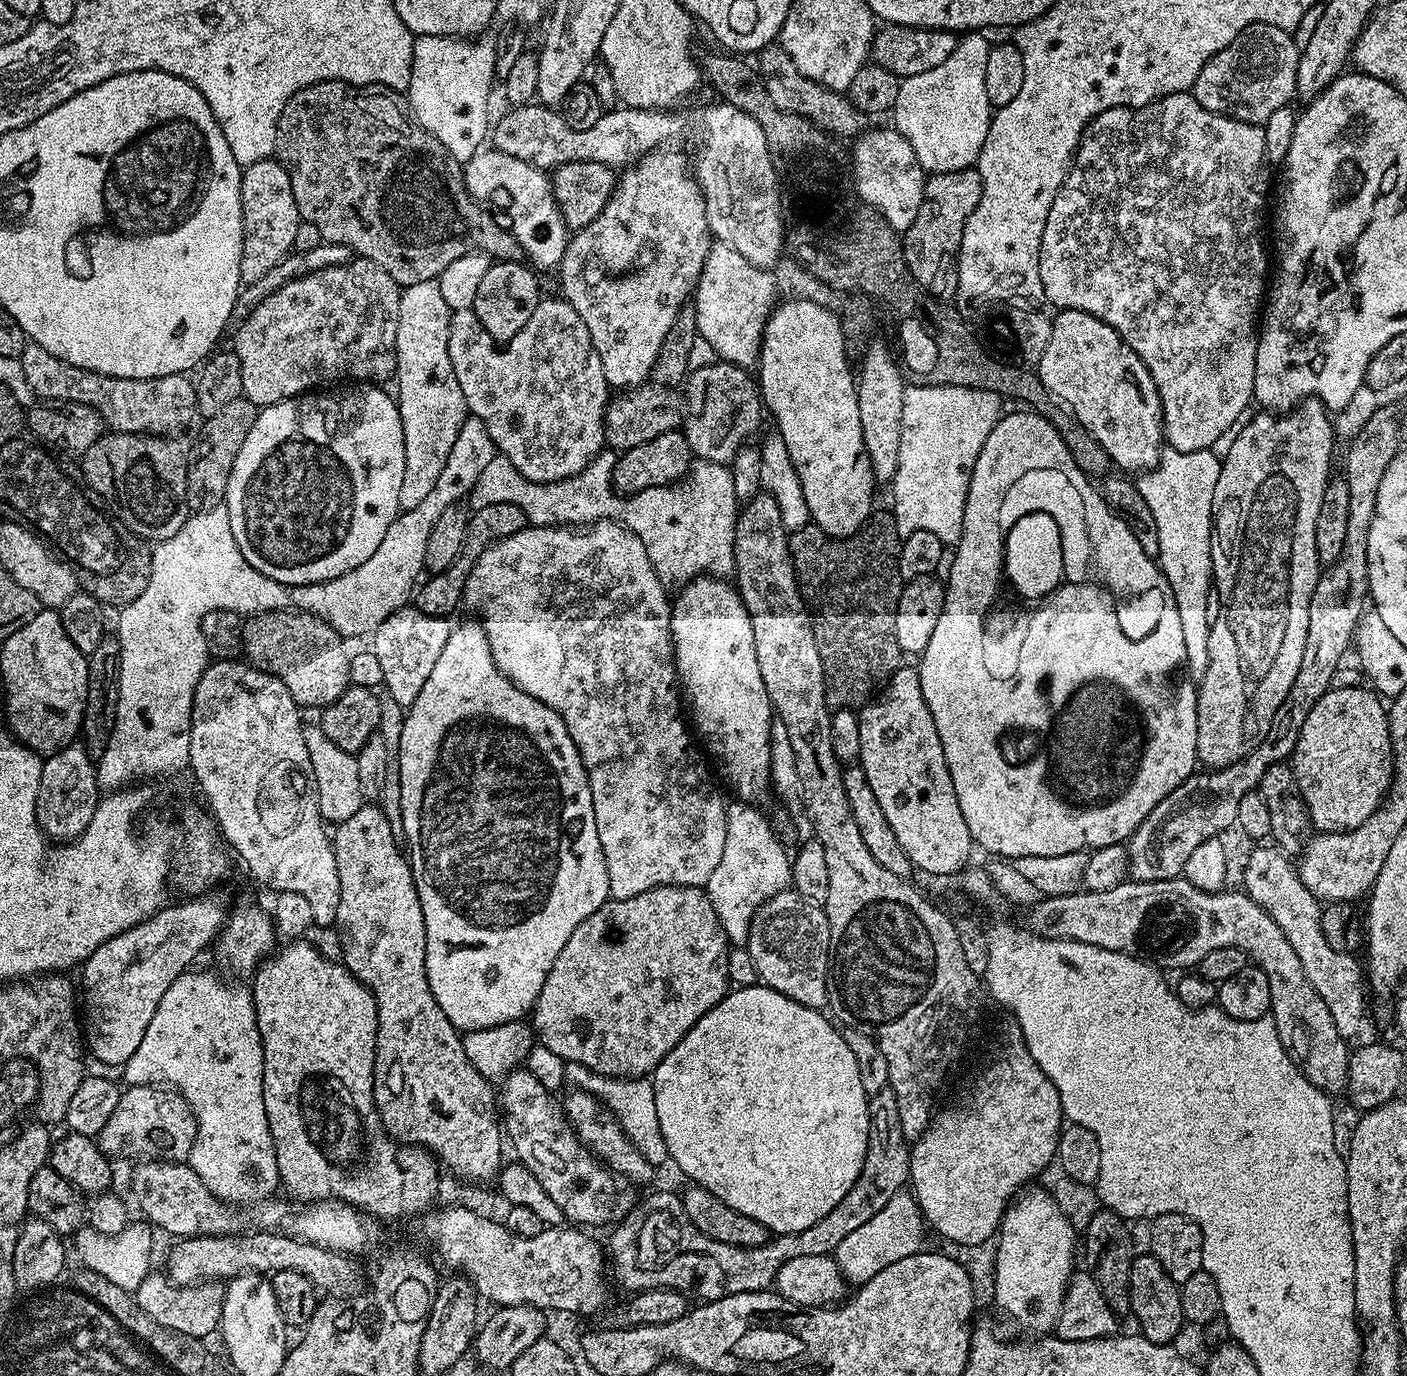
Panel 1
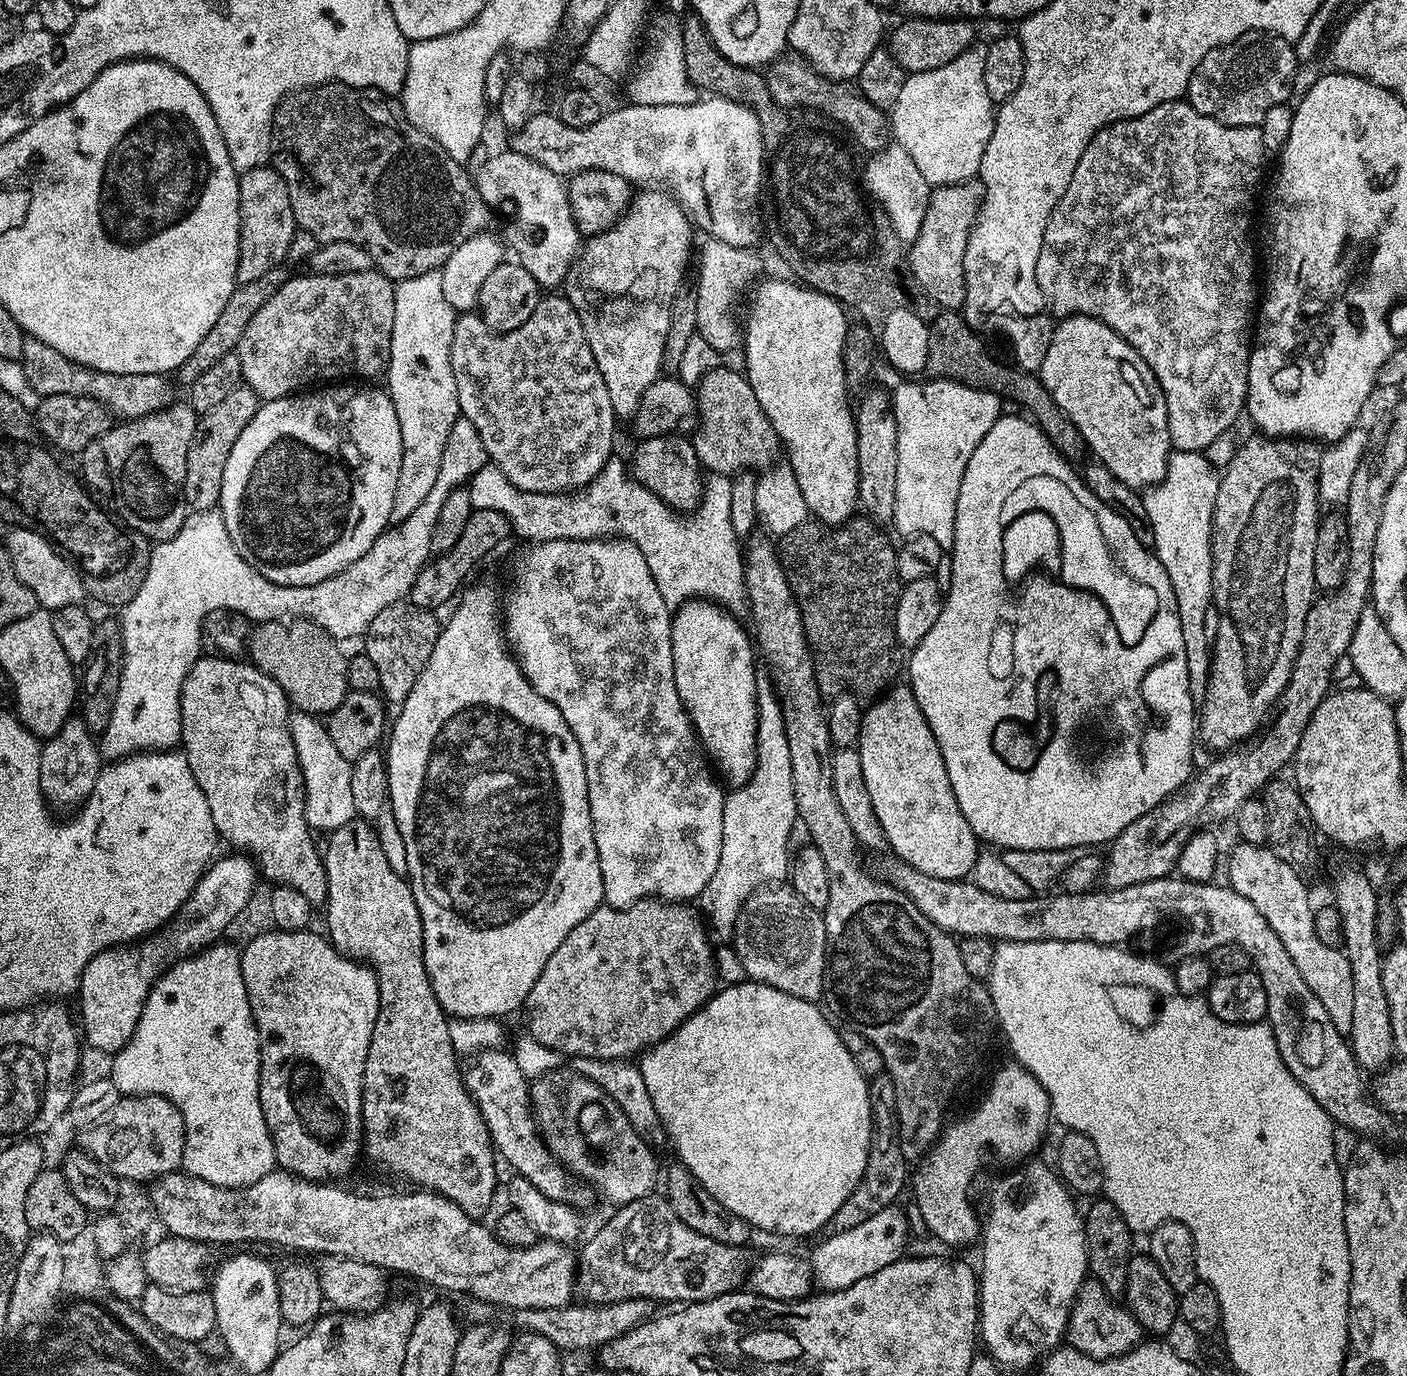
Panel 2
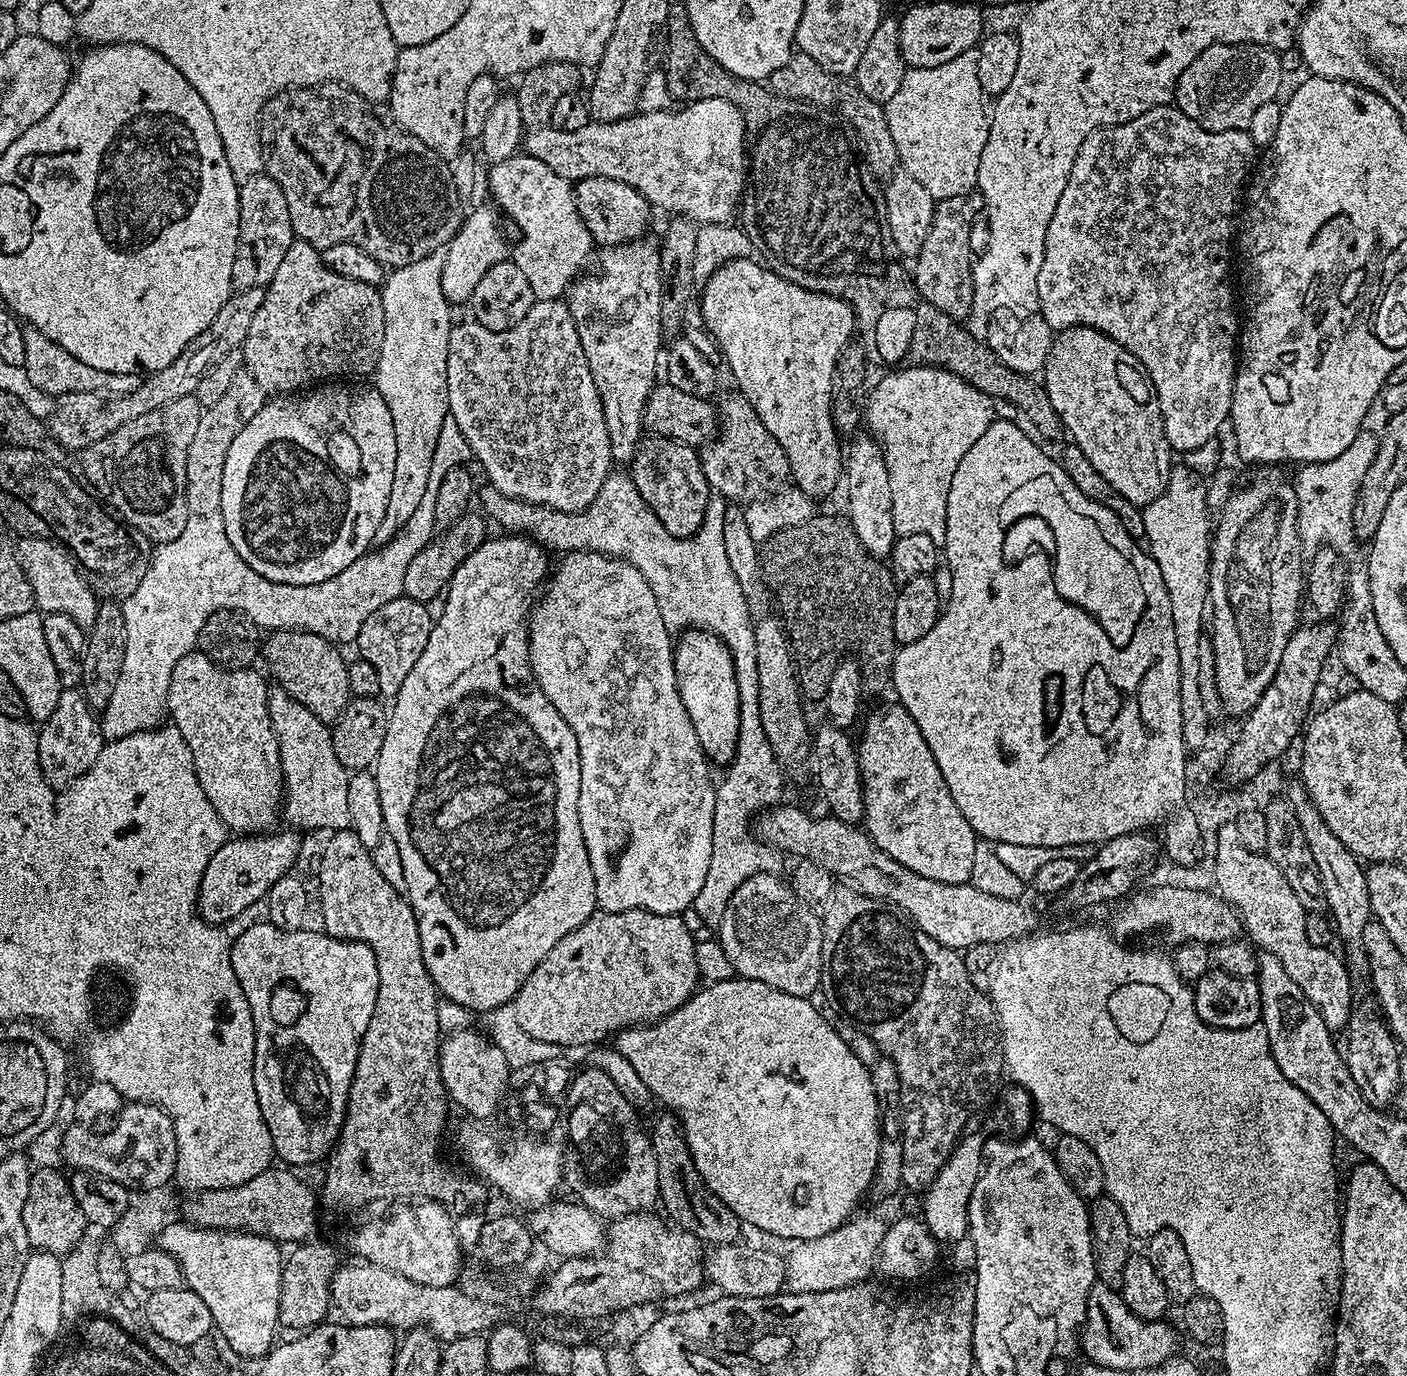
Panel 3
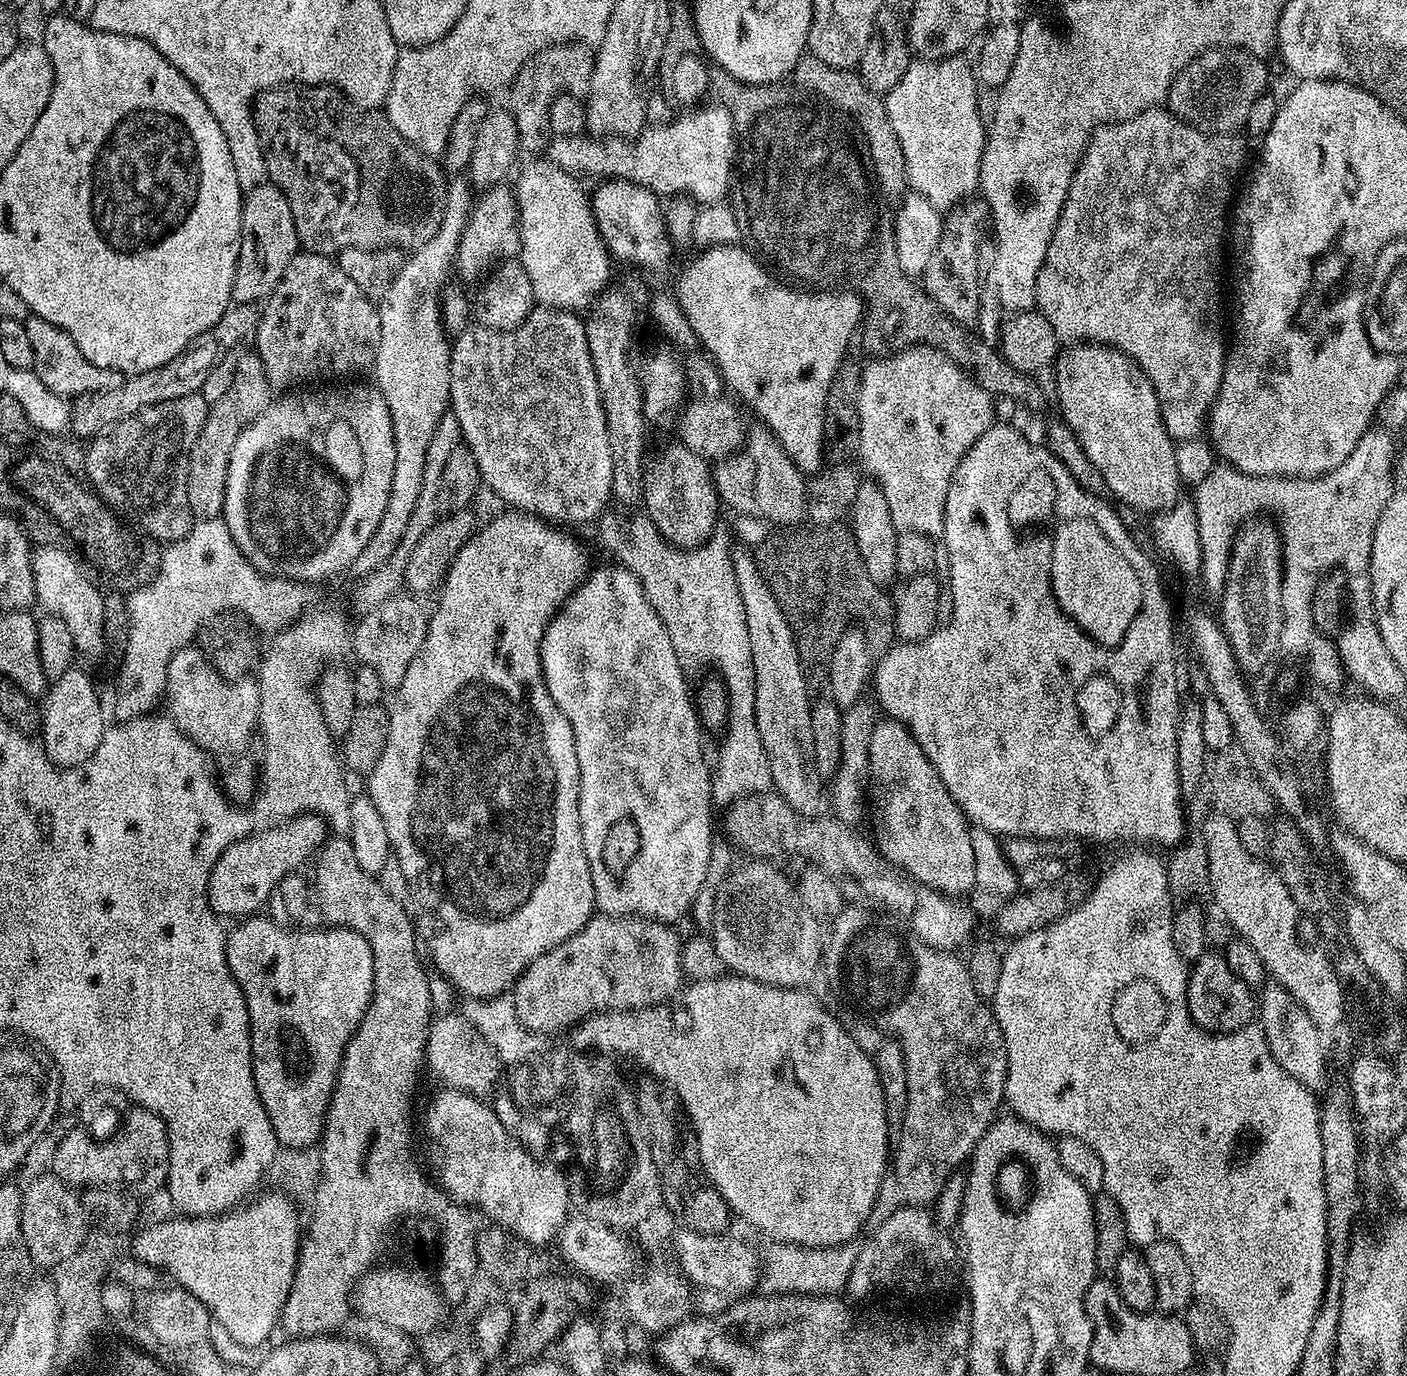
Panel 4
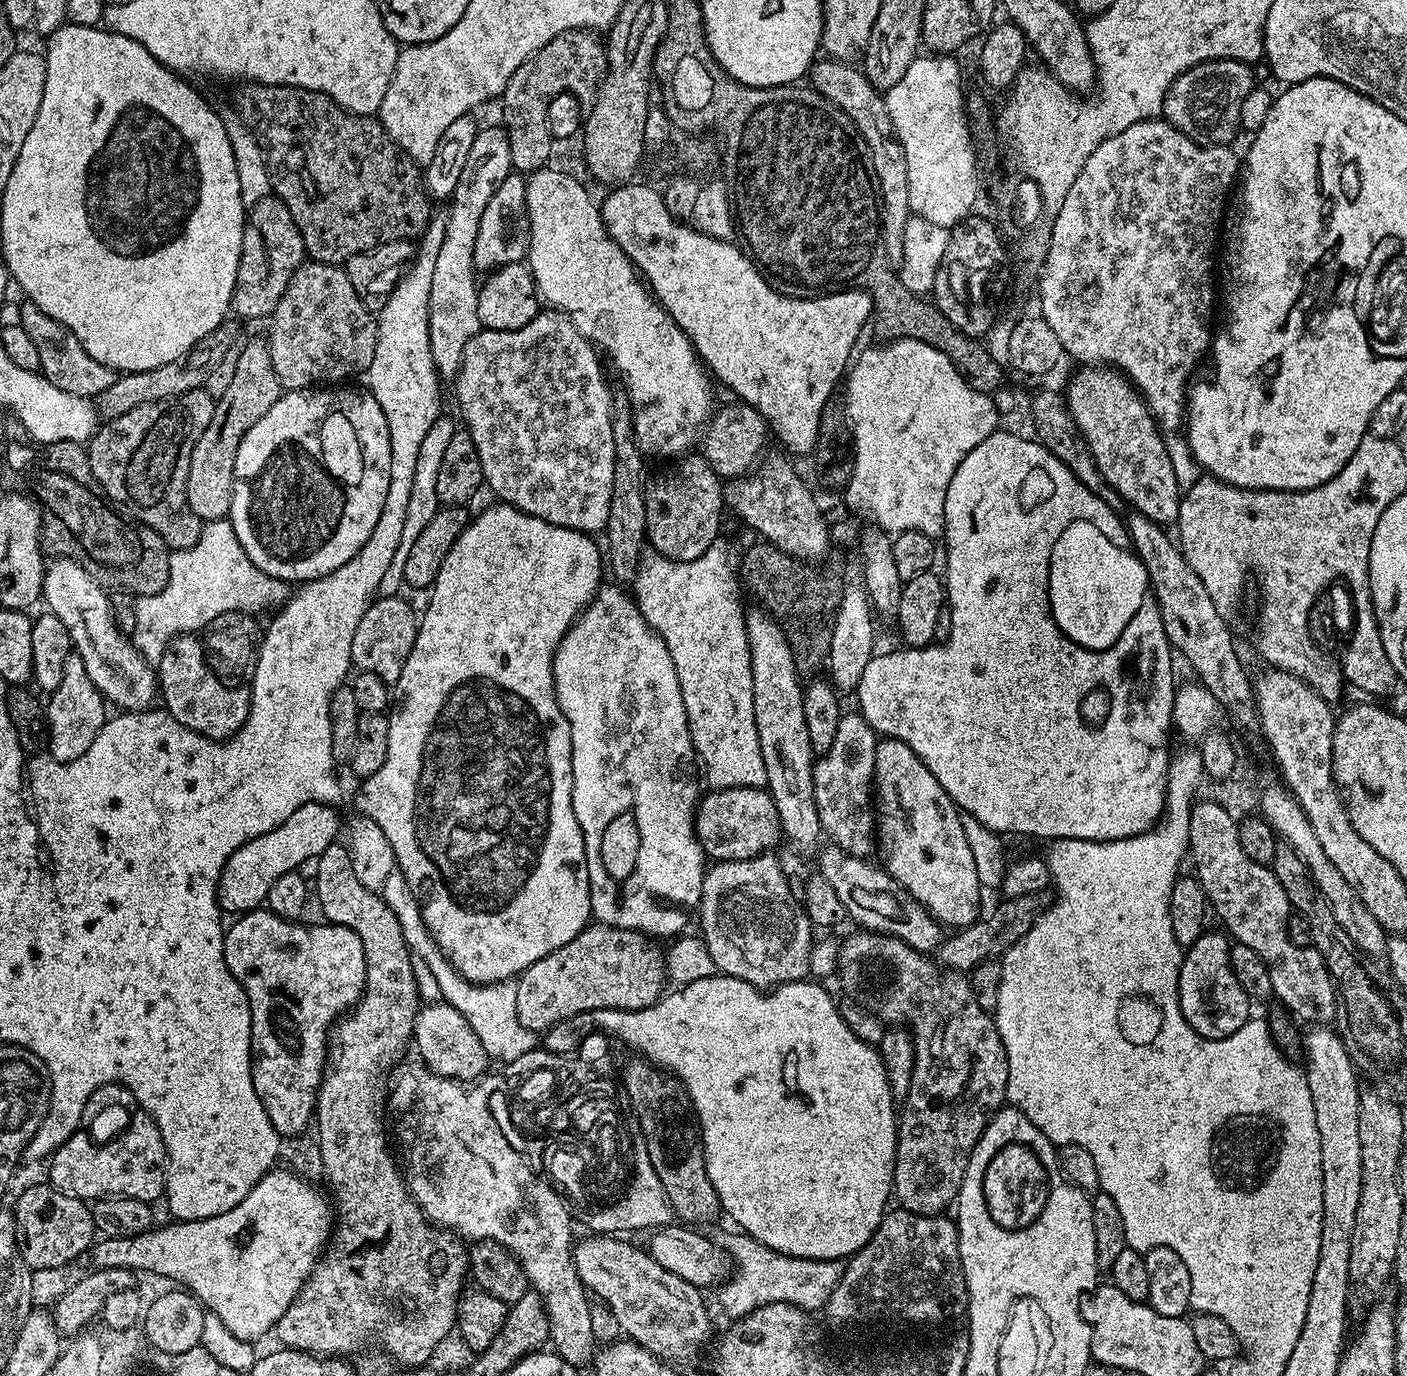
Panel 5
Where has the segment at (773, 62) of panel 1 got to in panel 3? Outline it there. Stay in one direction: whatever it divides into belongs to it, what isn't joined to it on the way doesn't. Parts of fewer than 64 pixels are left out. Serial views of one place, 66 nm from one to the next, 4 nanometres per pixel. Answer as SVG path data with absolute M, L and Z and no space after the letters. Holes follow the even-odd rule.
M802 51L793 53L789 62L780 68L768 80L771 91L777 96L796 101L806 101L836 112L841 119L847 121L862 151L862 160L867 173L872 177L889 177L899 165L899 156L894 138L891 137L890 126L886 120L884 107L868 98L858 84L849 77L840 77L819 66L814 58Z

